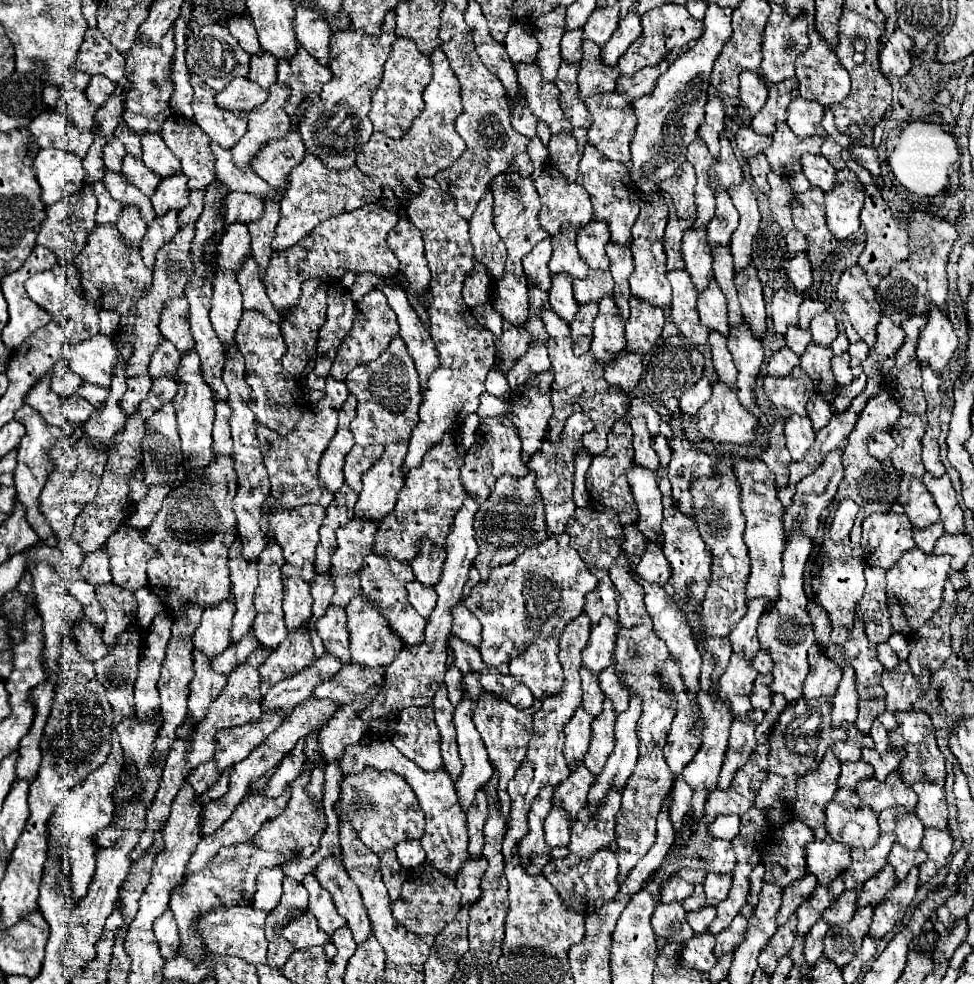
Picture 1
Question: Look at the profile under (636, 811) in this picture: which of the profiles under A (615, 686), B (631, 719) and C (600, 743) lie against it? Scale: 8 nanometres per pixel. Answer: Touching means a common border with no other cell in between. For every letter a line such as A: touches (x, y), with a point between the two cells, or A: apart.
A: touches (620, 678)
B: touches (636, 734)
C: apart

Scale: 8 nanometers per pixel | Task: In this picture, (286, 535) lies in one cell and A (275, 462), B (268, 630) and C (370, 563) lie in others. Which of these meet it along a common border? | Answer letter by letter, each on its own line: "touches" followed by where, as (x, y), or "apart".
A: touches (302, 505)
B: touches (283, 557)
C: apart

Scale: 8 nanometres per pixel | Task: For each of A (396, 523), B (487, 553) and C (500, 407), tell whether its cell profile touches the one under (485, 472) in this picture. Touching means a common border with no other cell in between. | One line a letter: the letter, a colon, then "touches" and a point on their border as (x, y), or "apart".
A: touches (459, 473)
B: touches (501, 476)
C: touches (494, 417)

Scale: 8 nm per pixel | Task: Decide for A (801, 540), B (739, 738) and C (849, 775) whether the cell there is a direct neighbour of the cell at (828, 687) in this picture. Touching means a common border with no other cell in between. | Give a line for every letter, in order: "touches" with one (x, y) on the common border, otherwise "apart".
A: touches (809, 667)
B: apart
C: apart

